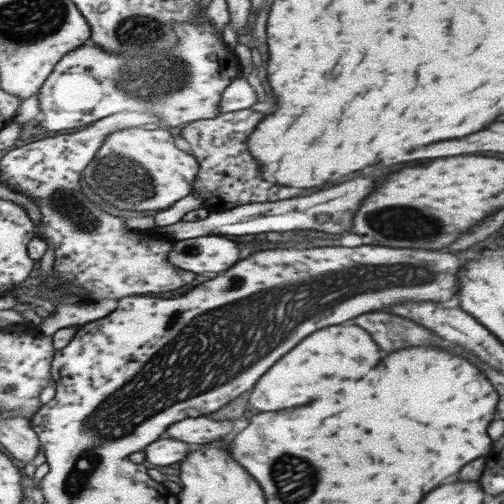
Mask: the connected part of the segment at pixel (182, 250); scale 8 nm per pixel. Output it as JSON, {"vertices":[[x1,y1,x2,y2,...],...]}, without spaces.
{"vertices":[[201,236,175,242,167,260,175,268,189,270,193,274,221,272,237,260,237,248,231,240,221,236]]}

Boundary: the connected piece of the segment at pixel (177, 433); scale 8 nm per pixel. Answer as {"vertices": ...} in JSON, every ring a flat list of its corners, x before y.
{"vertices":[[205,416,185,418,177,424,171,424,163,438,177,438,191,446,205,446,223,440,233,432,233,420,209,420]]}

